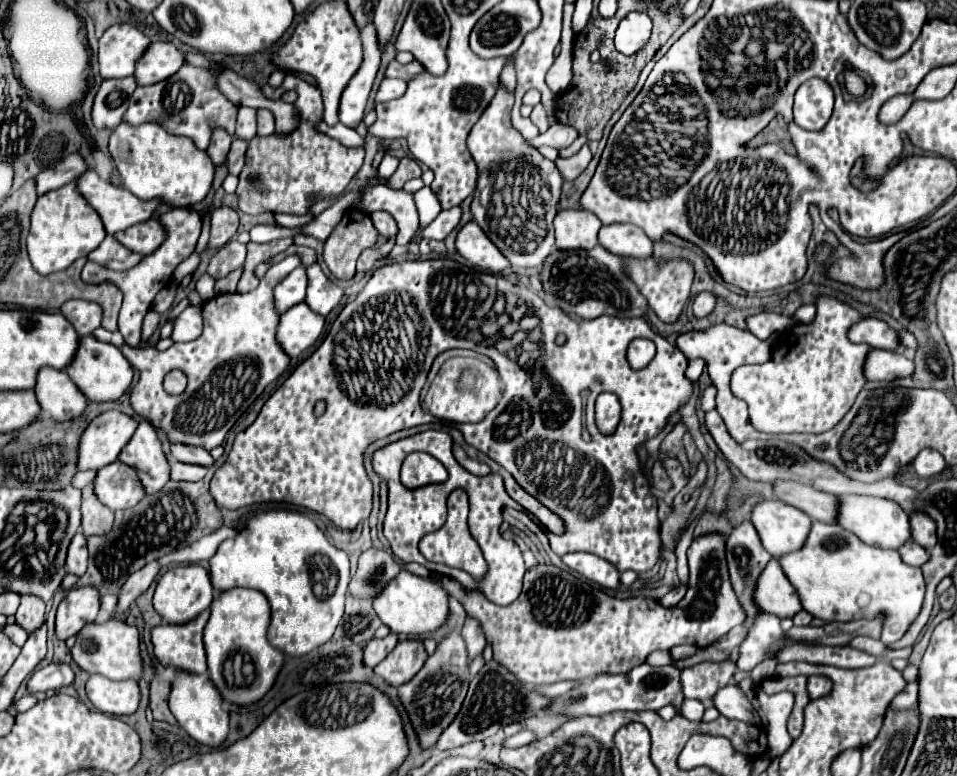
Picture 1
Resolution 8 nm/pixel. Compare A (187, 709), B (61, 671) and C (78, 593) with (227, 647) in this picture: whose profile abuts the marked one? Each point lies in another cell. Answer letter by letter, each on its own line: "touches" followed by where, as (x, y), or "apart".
A: touches (216, 689)
B: apart
C: apart

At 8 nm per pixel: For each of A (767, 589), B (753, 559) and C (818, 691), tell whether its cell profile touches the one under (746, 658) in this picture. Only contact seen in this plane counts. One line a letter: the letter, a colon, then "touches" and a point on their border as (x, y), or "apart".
A: touches (771, 613)
B: touches (753, 619)
C: apart

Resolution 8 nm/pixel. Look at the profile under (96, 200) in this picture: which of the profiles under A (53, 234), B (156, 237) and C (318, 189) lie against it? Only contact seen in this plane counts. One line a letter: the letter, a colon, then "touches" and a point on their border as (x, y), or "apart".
A: touches (91, 206)
B: touches (132, 224)
C: apart

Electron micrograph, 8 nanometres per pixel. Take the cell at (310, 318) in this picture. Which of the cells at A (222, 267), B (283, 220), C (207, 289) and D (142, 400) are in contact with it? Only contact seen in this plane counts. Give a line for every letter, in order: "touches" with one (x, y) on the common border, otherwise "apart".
A: apart
B: apart
C: apart
D: touches (277, 341)

